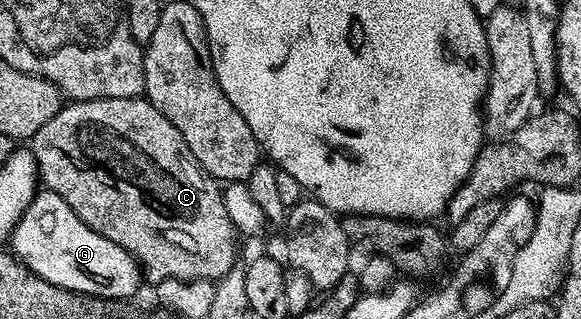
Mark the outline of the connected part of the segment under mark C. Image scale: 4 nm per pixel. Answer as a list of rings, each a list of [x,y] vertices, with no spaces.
[[[144,96],[124,97],[123,99],[100,97],[97,101],[74,101],[66,104],[43,127],[39,127],[39,131],[31,139],[31,152],[37,164],[37,176],[40,184],[48,192],[63,198],[67,207],[71,207],[71,211],[75,211],[75,215],[79,215],[79,219],[83,219],[83,223],[87,223],[87,227],[99,231],[99,235],[111,239],[111,243],[117,243],[119,247],[126,249],[137,260],[144,276],[148,280],[150,277],[153,283],[174,279],[216,282],[238,260],[237,245],[233,242],[235,230],[227,215],[227,209],[224,207],[222,190],[219,188],[218,182],[210,177],[202,169],[200,163],[193,158],[183,135],[179,135],[175,123],[171,123],[171,119],[167,119],[167,115],[159,112],[150,101],[145,100]]]

